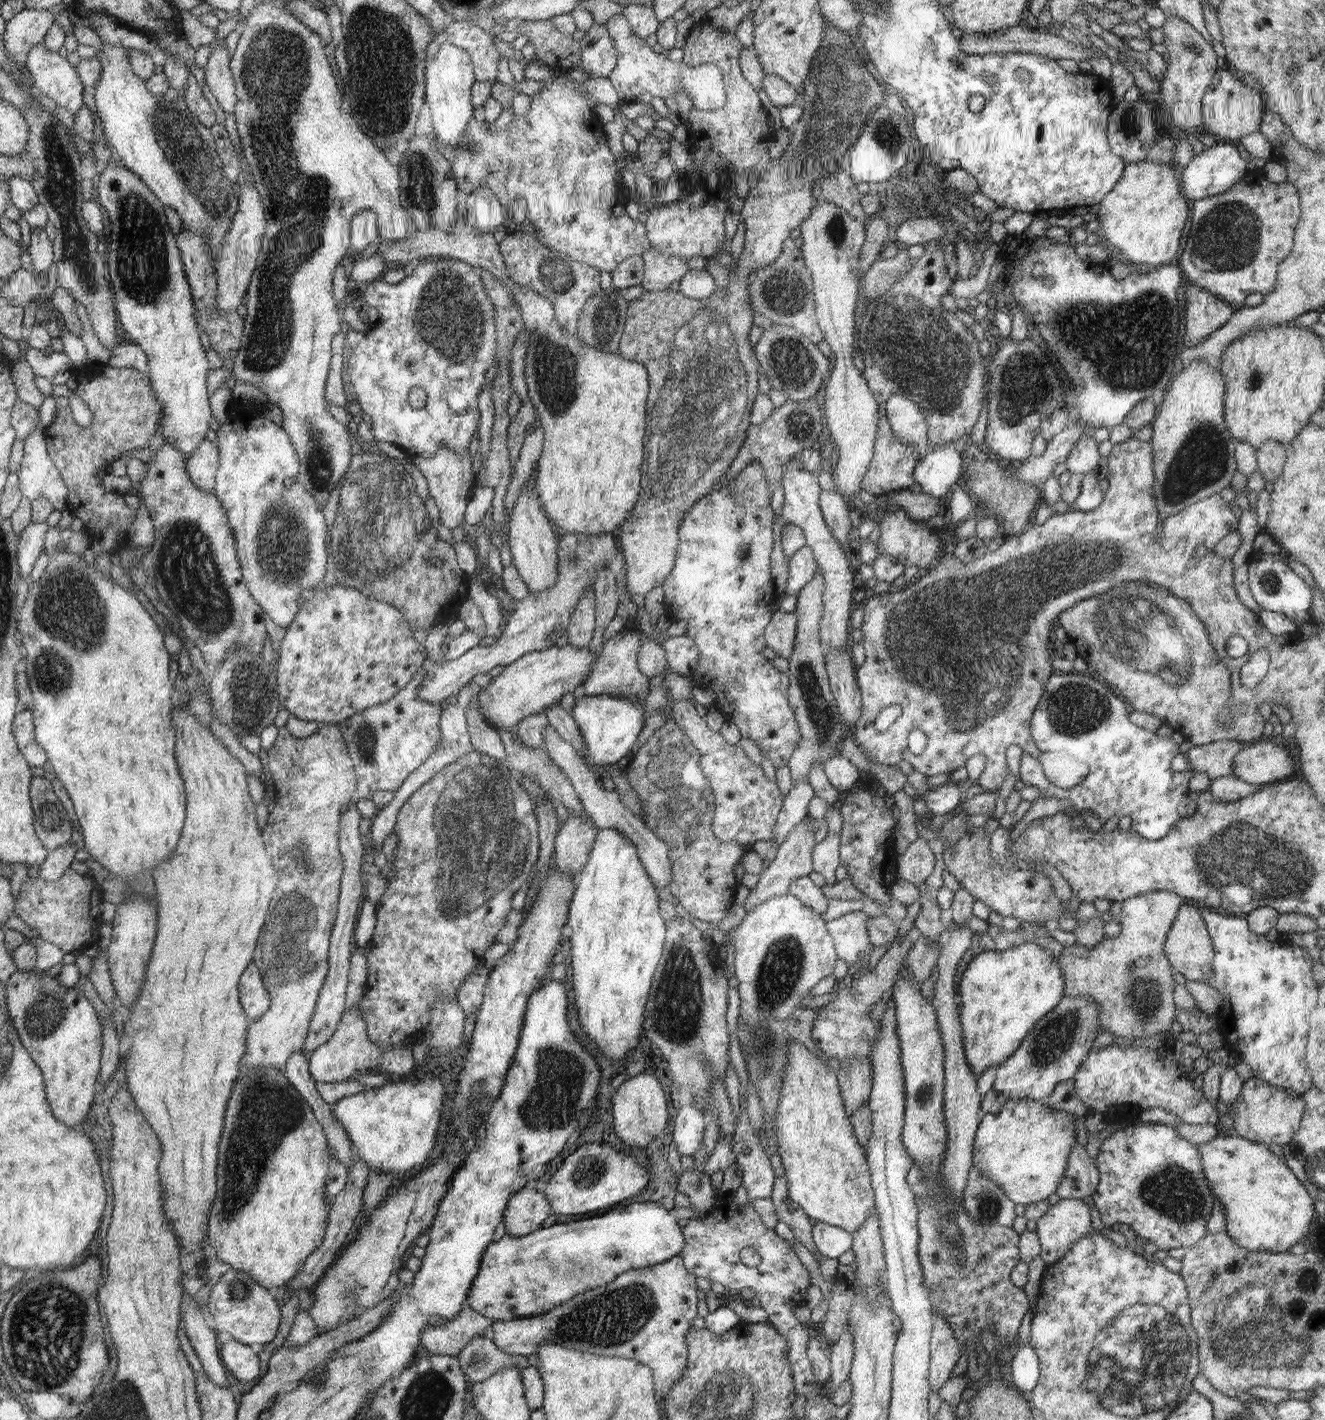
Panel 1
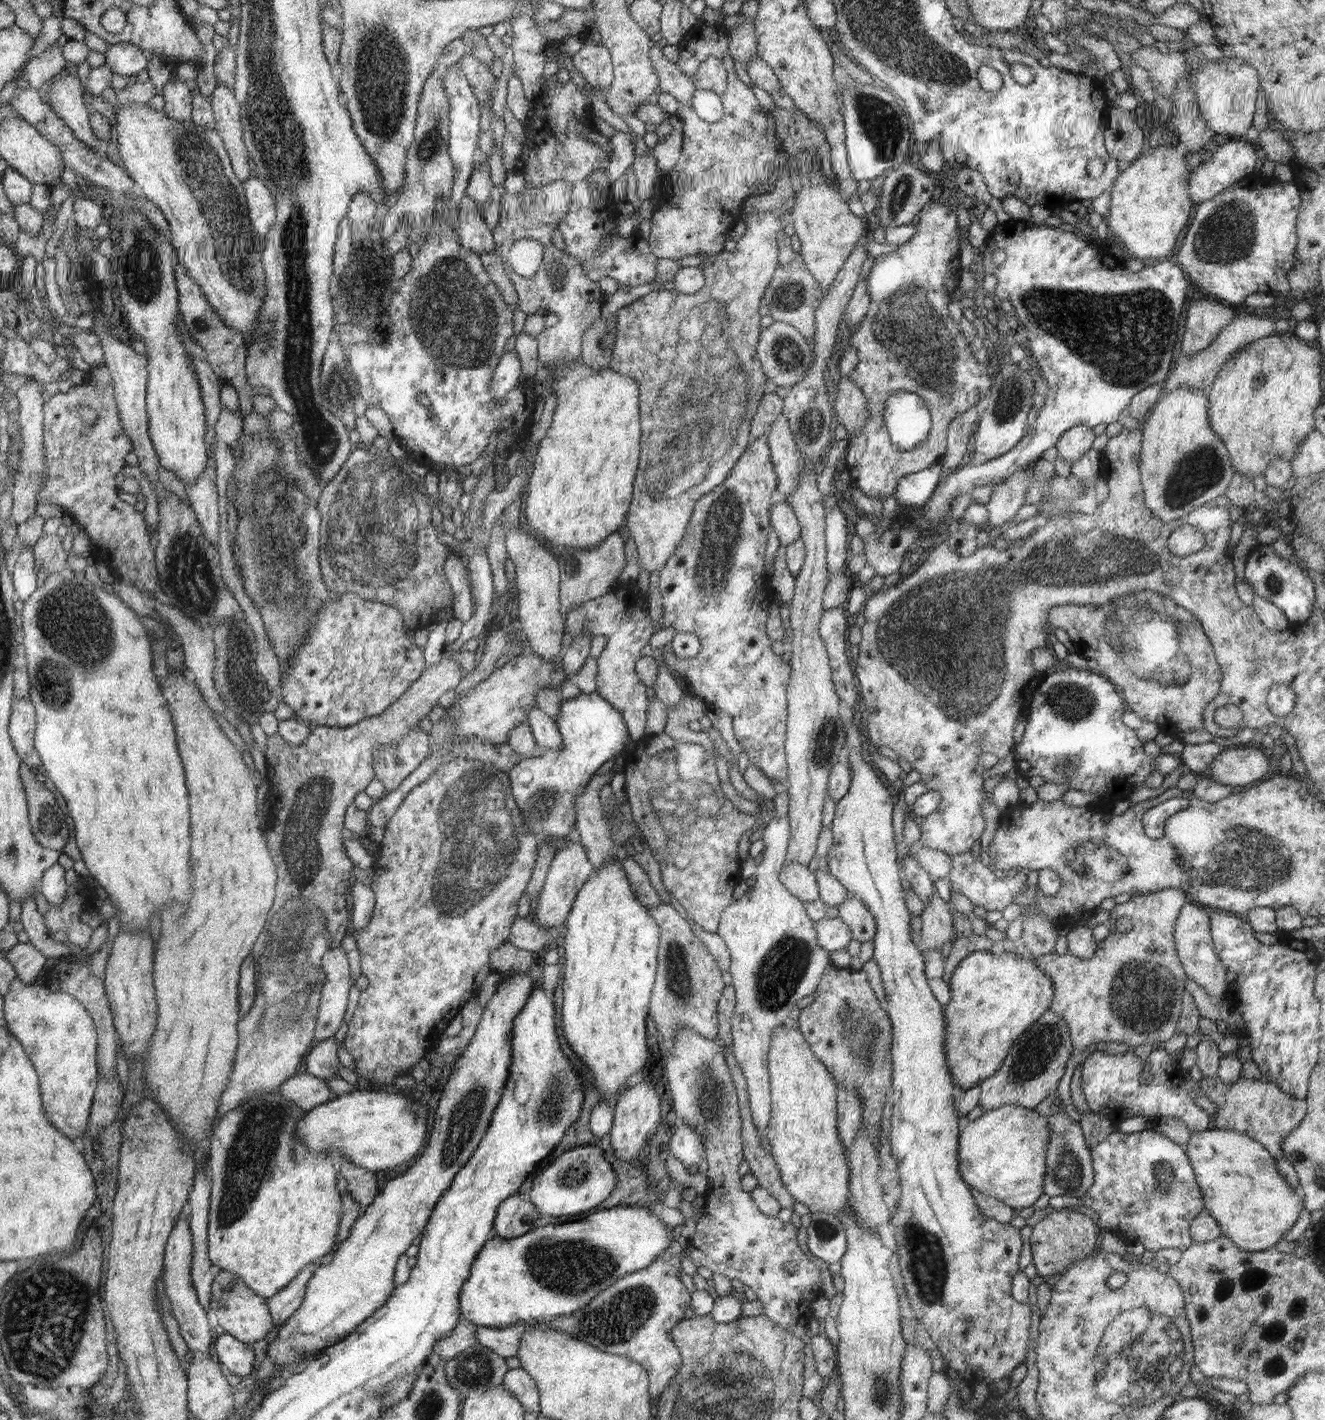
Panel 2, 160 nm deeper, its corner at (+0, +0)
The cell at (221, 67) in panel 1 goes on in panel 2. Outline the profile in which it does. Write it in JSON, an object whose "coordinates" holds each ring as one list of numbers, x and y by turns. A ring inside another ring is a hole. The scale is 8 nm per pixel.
{"coordinates":[[217,82,212,96,211,106,217,120,214,130,219,136,222,136,222,141,229,149,232,164,234,164,234,173,244,182,251,177,251,171,241,124,242,106,235,98,233,91,230,91,221,82]]}

